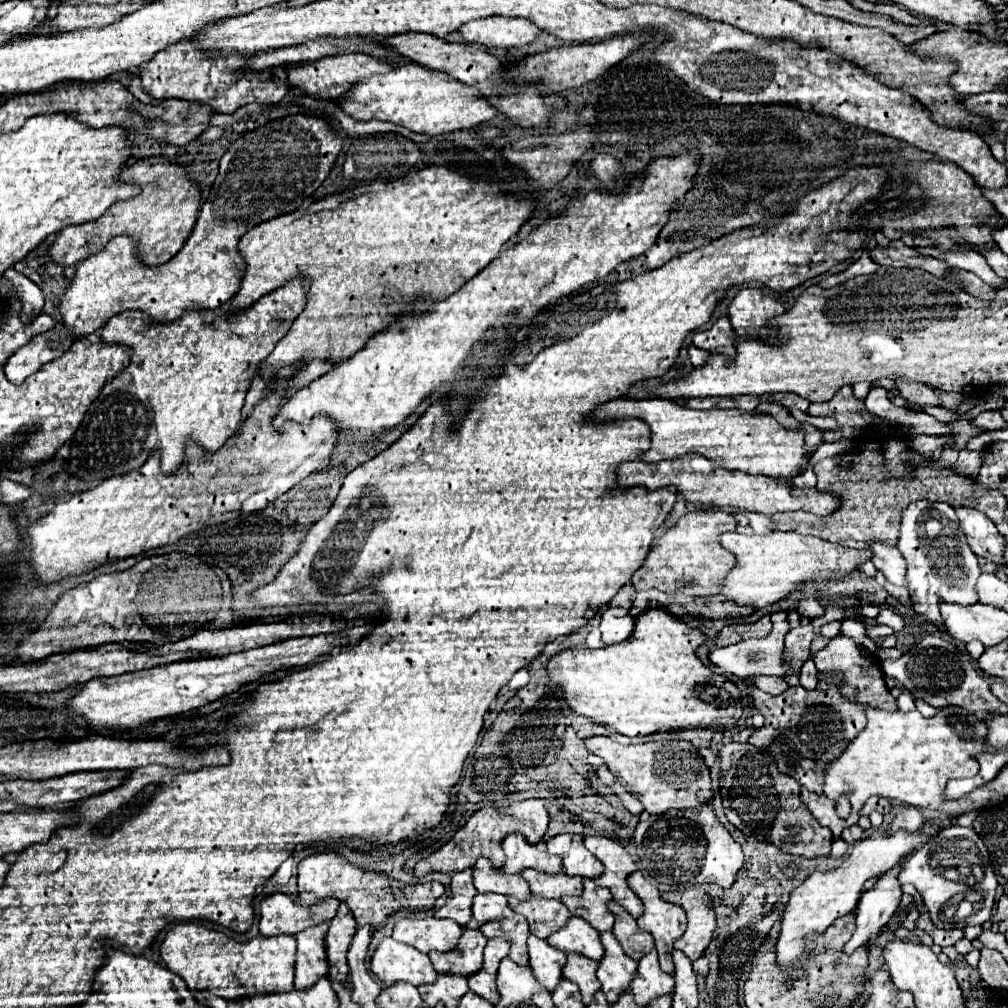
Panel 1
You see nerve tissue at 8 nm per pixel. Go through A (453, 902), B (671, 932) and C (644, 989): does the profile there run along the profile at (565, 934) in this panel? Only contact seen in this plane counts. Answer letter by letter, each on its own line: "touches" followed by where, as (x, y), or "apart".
A: apart
B: apart
C: apart

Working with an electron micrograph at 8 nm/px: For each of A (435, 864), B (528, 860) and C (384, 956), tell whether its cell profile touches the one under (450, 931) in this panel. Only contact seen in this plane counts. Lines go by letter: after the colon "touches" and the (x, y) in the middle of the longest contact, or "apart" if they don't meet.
A: apart
B: apart
C: touches (409, 944)

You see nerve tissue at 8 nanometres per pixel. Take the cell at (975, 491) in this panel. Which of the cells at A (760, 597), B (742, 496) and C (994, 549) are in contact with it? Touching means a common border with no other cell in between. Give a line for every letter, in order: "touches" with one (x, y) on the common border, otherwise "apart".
A: touches (840, 544)
B: touches (806, 512)
C: touches (977, 510)

